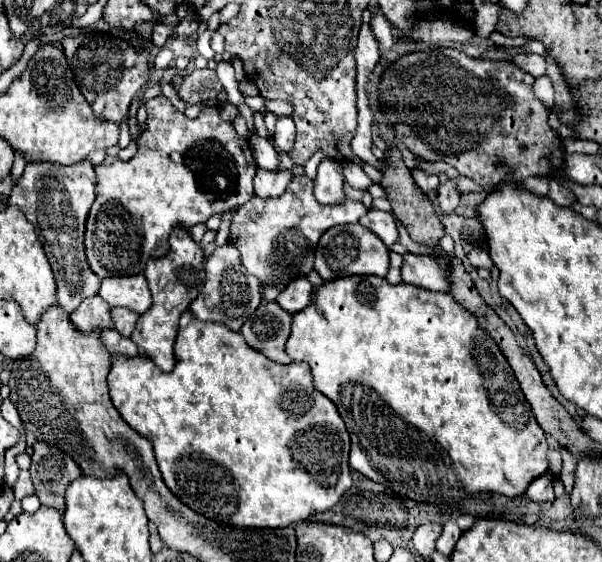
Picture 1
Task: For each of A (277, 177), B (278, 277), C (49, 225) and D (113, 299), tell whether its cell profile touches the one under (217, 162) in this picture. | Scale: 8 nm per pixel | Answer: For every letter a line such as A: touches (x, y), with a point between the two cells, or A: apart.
A: touches (252, 182)
B: touches (245, 202)
C: touches (84, 227)
D: touches (122, 276)

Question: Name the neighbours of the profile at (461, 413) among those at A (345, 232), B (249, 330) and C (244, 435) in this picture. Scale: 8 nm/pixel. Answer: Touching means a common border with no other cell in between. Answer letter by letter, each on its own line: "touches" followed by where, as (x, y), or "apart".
A: touches (355, 274)
B: touches (287, 340)
C: touches (333, 404)

